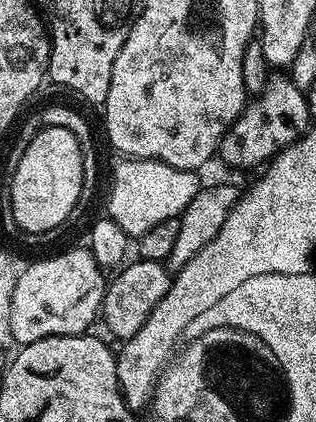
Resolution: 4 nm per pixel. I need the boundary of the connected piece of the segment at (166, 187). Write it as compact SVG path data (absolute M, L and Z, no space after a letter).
M127 157L119 159L111 173L111 198L107 201L106 212L116 221L117 226L132 238L163 223L165 219L179 217L189 203L199 194L200 174L189 169L169 167L169 163L150 161L148 157Z

